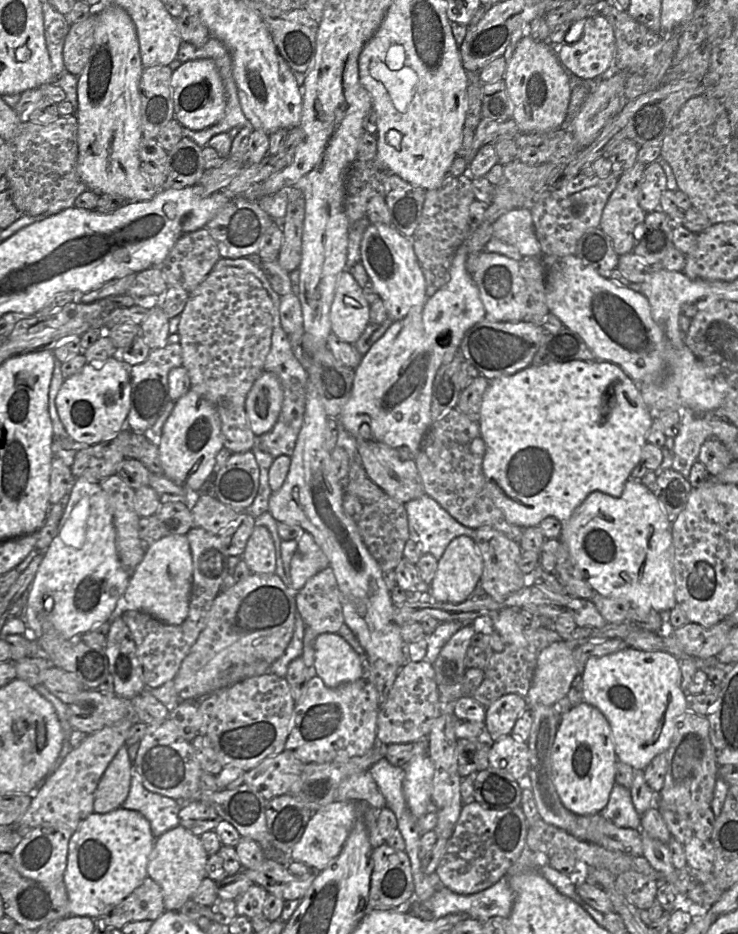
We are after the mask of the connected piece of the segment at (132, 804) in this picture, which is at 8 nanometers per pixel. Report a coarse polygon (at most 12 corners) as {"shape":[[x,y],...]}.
{"shape":[[128,746],[129,794],[121,808],[141,813],[154,838],[179,825],[181,803],[148,791]]}

